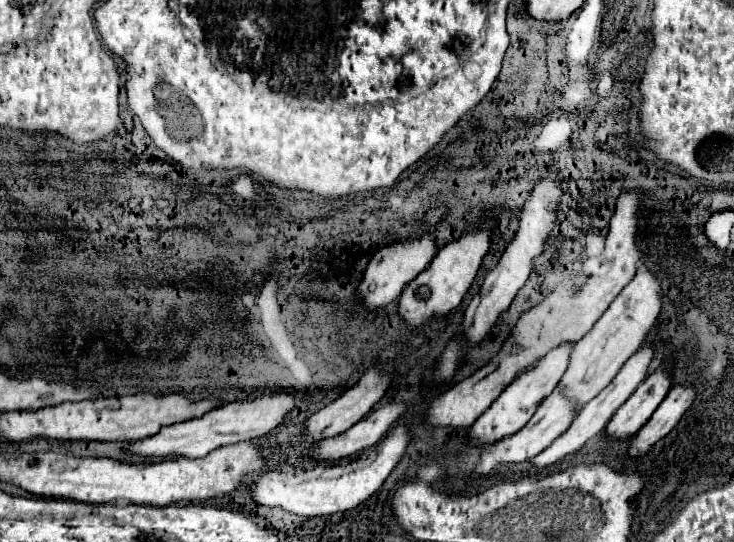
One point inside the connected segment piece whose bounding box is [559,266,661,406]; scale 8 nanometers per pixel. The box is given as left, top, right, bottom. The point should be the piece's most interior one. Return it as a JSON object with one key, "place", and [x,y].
{"place":[598,356]}

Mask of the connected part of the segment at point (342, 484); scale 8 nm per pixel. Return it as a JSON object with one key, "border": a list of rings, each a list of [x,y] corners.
{"border":[[[399,422],[395,424],[387,436],[375,444],[375,448],[363,450],[359,456],[345,464],[317,464],[313,470],[299,470],[299,472],[285,472],[285,470],[271,470],[261,472],[259,480],[253,482],[249,494],[257,504],[263,506],[281,506],[289,512],[303,514],[303,516],[325,516],[343,510],[351,510],[365,502],[375,490],[381,488],[385,478],[403,458],[409,446],[411,434],[409,424]]]}

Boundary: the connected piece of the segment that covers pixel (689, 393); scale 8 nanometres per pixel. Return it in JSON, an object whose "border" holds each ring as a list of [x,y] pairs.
{"border":[[[691,384],[673,386],[665,396],[665,400],[659,404],[659,408],[653,412],[653,416],[649,418],[649,422],[635,436],[629,454],[641,456],[657,440],[667,436],[675,428],[675,424],[681,420],[681,416],[689,410],[693,400],[695,400],[695,388]]]}

